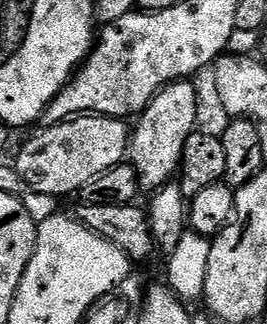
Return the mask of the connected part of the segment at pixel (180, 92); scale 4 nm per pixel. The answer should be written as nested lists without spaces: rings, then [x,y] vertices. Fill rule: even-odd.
[[[179,80],[171,86],[164,86],[146,109],[137,115],[138,127],[133,127],[130,136],[128,161],[143,191],[159,190],[179,173],[184,144],[188,144],[188,136],[196,133],[197,126],[194,125],[198,122],[198,94],[194,91],[194,84],[190,80]]]

